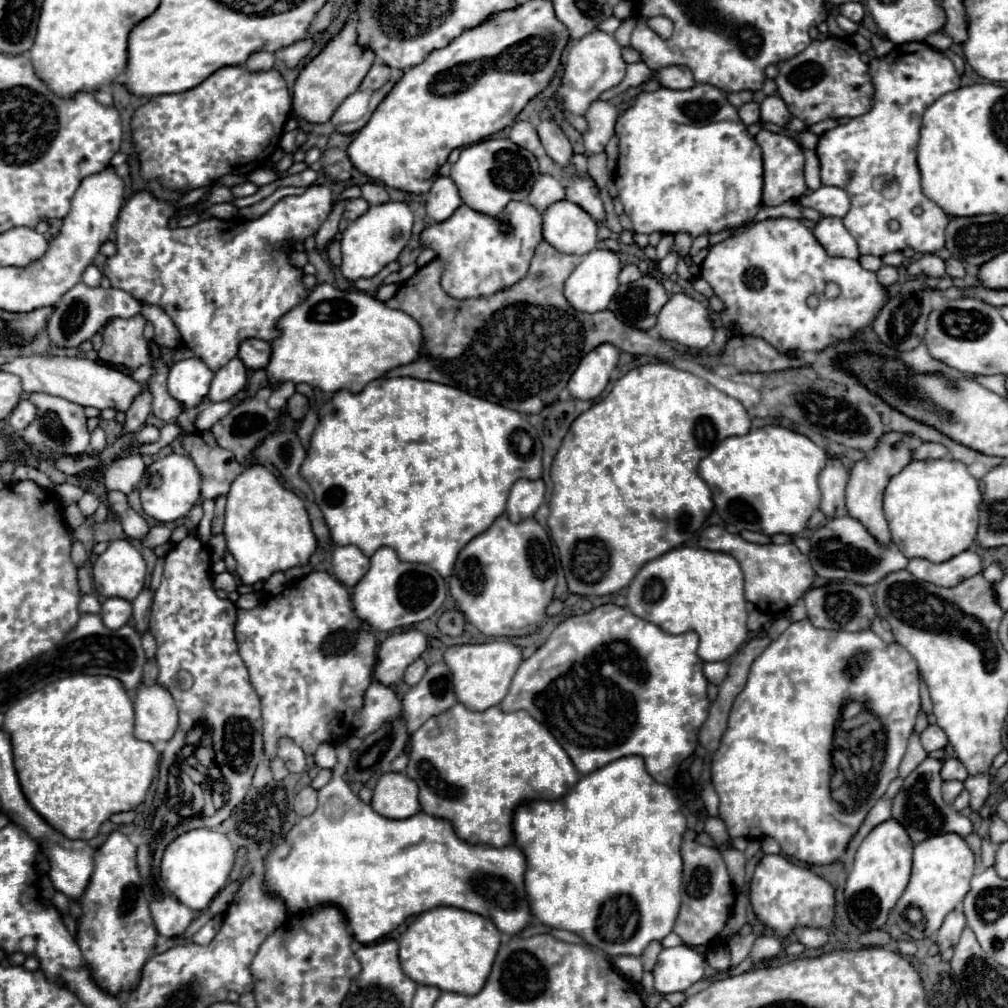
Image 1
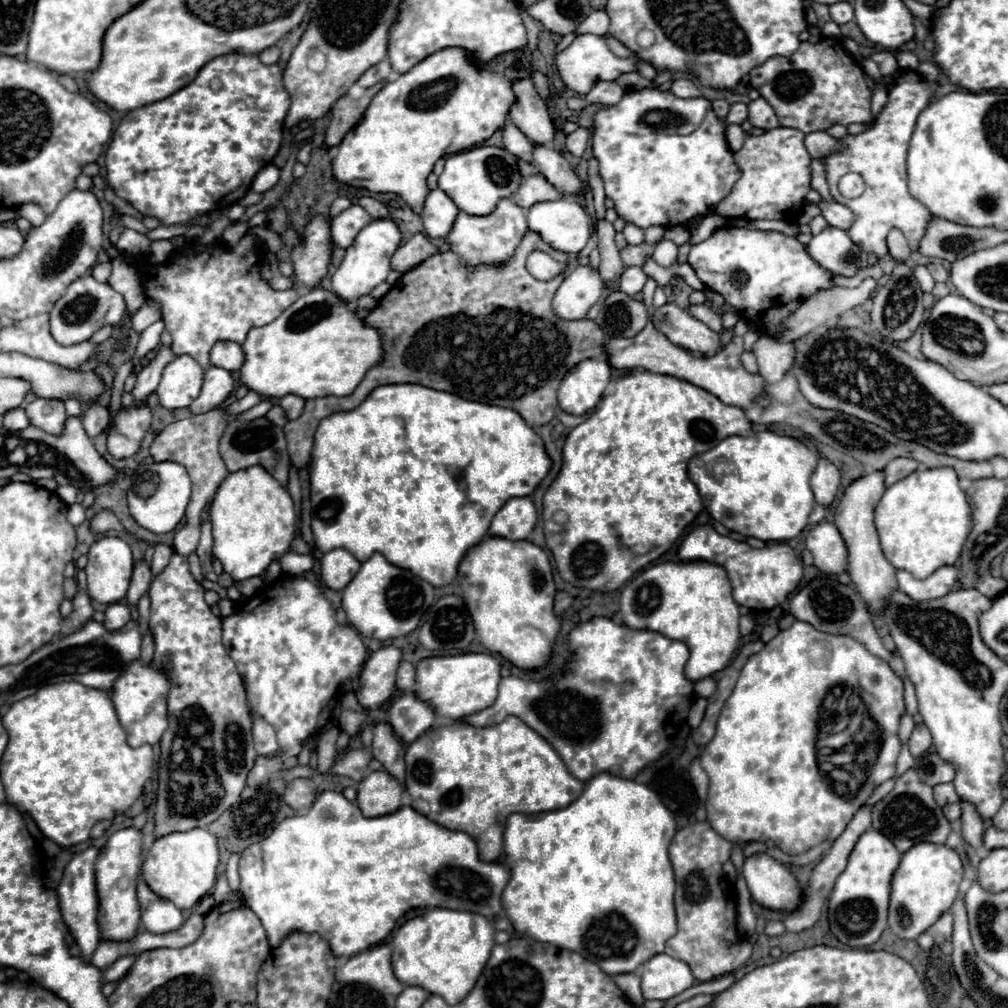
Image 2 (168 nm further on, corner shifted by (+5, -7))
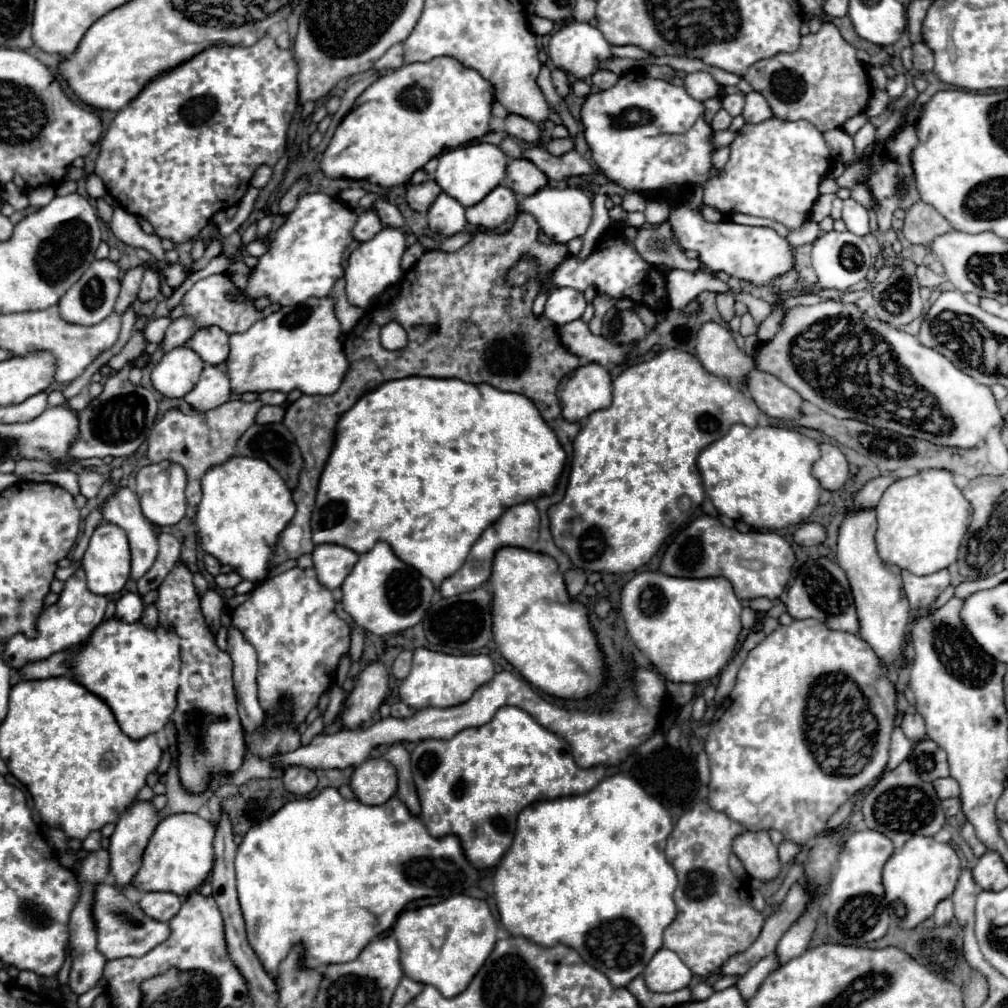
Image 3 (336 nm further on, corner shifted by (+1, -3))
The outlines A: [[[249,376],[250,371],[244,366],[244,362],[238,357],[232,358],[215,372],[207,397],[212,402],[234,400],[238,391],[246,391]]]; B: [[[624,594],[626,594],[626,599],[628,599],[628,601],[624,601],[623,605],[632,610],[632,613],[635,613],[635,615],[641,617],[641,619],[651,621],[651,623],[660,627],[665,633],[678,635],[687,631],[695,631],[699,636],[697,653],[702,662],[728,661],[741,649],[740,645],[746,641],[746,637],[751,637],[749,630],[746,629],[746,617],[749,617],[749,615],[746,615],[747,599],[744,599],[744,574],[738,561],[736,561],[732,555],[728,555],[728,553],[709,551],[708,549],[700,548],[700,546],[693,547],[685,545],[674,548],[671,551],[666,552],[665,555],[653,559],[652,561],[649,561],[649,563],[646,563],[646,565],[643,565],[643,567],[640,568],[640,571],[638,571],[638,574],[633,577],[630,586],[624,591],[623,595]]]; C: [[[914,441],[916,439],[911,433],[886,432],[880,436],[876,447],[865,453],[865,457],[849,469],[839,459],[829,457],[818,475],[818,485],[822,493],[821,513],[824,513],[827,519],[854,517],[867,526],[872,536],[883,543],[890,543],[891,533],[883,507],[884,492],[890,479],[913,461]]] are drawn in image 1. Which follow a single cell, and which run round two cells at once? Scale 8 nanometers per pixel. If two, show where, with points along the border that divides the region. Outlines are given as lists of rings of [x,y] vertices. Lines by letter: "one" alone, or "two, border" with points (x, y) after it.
A: one
B: one
C: two, border (849, 469), (844, 489), (845, 508), (849, 515)

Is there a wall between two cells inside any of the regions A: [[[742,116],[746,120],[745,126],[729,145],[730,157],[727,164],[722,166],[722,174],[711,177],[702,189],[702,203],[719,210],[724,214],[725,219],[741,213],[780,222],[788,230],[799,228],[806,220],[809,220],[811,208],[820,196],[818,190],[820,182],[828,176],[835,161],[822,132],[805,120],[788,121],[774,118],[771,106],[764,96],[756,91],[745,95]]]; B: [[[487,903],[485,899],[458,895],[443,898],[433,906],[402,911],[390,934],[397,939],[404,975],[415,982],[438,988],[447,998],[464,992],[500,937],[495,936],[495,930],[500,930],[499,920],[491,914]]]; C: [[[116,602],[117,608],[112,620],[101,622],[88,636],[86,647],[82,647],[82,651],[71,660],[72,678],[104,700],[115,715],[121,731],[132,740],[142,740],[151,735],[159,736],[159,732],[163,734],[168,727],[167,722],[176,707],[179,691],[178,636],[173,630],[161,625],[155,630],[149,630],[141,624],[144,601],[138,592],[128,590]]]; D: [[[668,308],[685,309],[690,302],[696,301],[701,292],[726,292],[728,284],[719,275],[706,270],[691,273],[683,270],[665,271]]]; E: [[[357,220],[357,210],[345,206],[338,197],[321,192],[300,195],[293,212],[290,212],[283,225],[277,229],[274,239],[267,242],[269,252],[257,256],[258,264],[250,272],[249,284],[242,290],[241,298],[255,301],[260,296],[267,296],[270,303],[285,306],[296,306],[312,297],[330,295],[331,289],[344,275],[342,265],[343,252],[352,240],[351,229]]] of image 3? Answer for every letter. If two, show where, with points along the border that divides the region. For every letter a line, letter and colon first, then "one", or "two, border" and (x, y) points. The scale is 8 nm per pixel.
A: two, border (773, 117), (771, 116), (758, 123), (746, 123)
B: one
C: two, border (114, 618), (127, 622), (139, 621)
D: one
E: one

